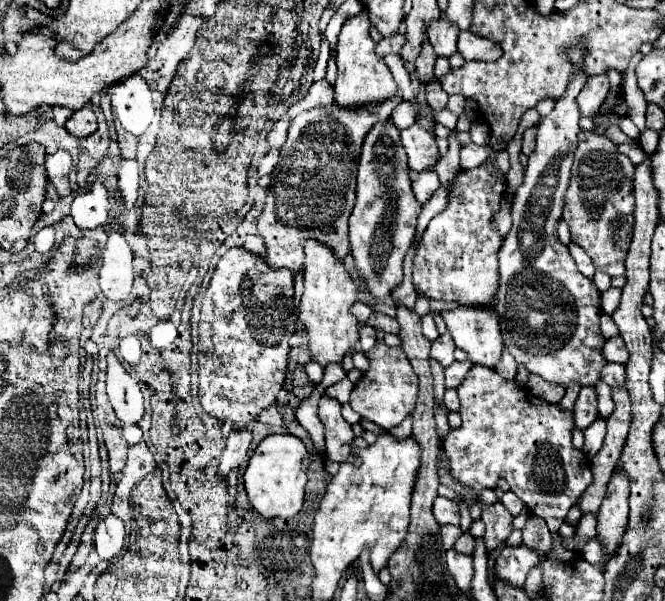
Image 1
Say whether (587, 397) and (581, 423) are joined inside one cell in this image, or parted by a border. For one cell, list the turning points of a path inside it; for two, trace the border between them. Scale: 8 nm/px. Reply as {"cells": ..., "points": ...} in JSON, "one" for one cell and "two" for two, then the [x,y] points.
{"cells":"one","points":[[578,409]]}

